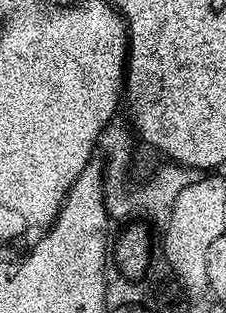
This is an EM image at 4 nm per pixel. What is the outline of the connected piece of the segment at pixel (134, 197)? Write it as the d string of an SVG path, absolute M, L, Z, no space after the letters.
M114 115L103 127L99 153L105 166L103 183L105 212L115 221L144 219L155 227L157 225L159 229L164 228L170 219L171 207L175 207L175 199L179 199L179 191L183 191L183 187L199 180L203 175L202 170L188 169L186 165L176 163L165 163L165 166L145 186L129 190L129 168L133 165L133 141L135 145L134 130L124 116Z

